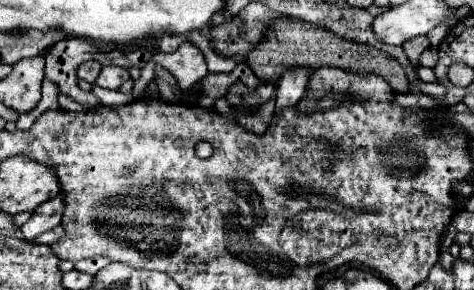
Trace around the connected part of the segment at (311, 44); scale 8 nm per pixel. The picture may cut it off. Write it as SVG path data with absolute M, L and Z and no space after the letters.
M280 18L272 24L270 32L266 34L266 38L248 54L246 62L250 64L252 72L260 78L260 82L268 84L268 82L276 82L284 72L294 70L294 68L304 68L310 76L322 68L324 64L352 72L352 74L376 74L382 76L394 92L406 94L410 92L410 82L408 76L404 72L404 68L390 58L388 54L368 46L368 44L356 44L356 42L348 42L336 34L332 34L330 30L310 24L310 22L302 22L296 18Z

